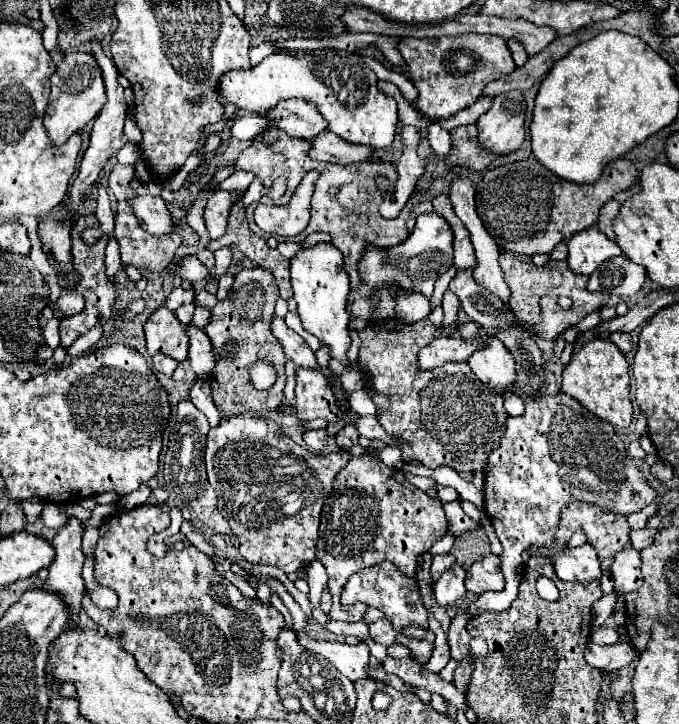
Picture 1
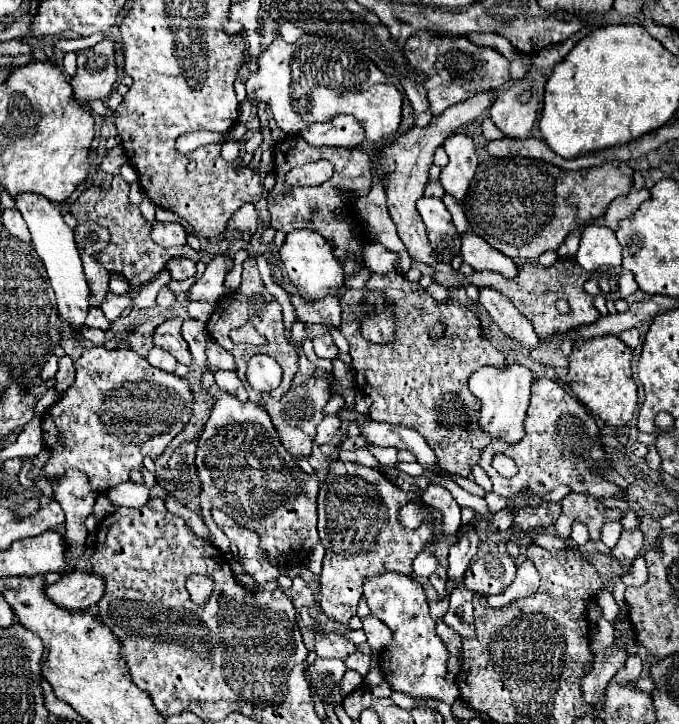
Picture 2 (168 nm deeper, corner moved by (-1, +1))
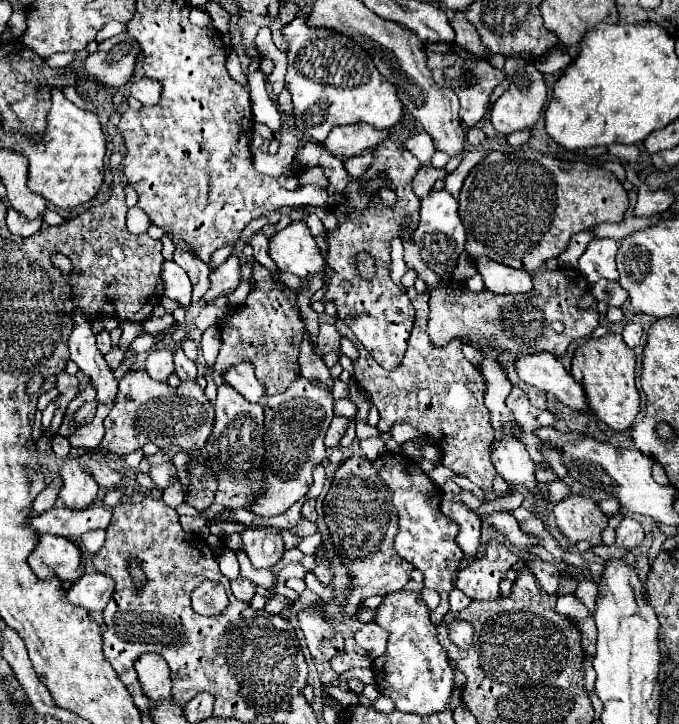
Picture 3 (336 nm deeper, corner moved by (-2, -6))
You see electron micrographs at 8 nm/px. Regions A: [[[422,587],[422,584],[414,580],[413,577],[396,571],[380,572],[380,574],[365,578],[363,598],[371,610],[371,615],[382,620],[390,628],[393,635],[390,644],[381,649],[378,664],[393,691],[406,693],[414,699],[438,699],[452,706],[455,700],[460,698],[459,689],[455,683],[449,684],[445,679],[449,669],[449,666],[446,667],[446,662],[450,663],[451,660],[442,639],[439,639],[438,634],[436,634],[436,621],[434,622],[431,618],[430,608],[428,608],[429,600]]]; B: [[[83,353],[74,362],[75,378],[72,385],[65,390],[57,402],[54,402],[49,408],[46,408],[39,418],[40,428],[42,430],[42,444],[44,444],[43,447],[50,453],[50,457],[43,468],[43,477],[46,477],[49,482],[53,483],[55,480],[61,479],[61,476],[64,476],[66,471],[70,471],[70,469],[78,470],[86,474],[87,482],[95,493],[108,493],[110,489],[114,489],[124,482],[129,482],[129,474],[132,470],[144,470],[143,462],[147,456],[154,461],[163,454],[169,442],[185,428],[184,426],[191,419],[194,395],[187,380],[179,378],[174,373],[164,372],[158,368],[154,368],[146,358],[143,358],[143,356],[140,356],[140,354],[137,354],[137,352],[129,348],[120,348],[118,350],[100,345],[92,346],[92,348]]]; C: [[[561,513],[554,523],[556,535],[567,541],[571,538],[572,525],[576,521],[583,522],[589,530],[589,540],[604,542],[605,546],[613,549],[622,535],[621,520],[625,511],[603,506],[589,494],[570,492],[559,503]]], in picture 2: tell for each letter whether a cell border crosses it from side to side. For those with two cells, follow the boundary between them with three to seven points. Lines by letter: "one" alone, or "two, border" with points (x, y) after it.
A: one
B: one
C: two, border (620, 521), (617, 519), (608, 521), (601, 528), (599, 533), (600, 540)

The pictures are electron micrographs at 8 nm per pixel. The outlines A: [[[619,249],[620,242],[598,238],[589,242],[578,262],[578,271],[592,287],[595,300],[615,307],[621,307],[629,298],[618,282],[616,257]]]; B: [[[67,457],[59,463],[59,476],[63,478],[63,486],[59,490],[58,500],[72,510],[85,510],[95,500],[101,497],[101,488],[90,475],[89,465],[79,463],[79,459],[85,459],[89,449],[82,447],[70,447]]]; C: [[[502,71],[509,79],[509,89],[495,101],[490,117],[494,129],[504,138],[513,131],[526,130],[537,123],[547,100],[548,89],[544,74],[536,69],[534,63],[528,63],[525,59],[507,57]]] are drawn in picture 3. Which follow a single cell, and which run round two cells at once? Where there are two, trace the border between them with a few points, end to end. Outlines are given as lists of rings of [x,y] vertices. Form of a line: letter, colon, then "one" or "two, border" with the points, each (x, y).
A: two, border (617, 280), (600, 278), (591, 286)
B: one
C: one

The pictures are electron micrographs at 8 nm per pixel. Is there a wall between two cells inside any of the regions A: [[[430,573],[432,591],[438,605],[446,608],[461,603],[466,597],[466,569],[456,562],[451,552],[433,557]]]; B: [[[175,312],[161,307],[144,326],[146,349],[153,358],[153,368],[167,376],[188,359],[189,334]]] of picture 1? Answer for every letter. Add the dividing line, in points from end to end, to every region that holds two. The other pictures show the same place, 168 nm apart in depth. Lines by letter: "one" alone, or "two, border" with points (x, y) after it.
A: two, border (455, 563), (443, 573), (432, 582)
B: two, border (152, 356), (156, 352), (161, 352), (168, 354), (179, 363)

